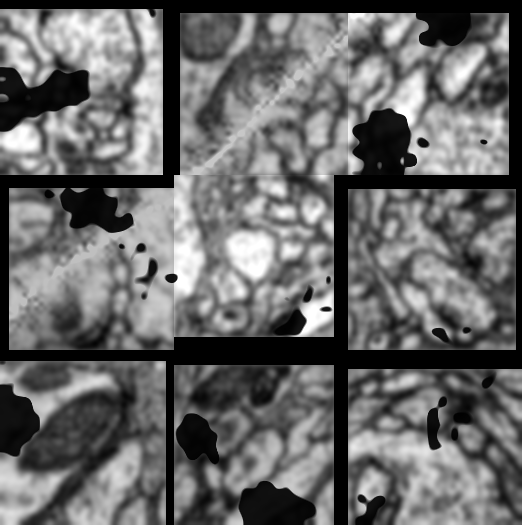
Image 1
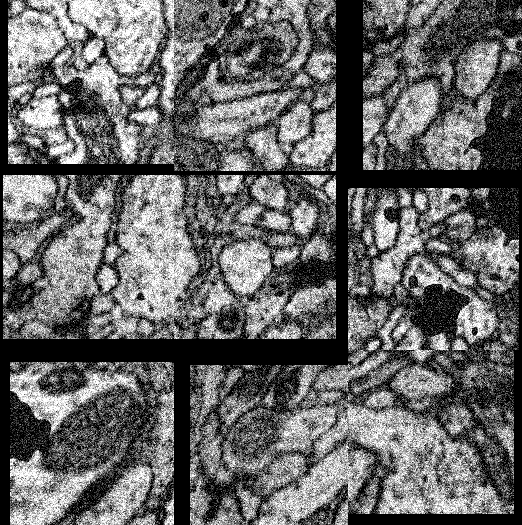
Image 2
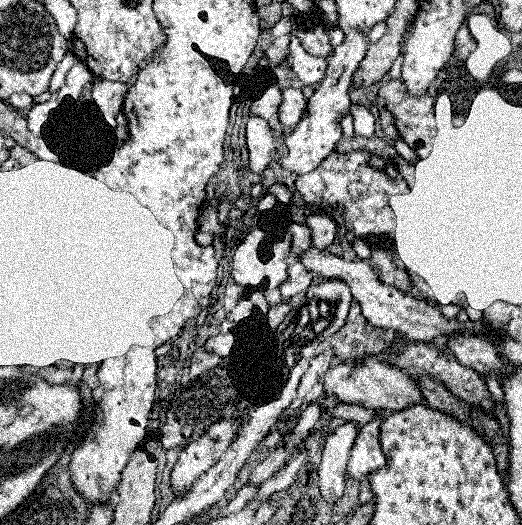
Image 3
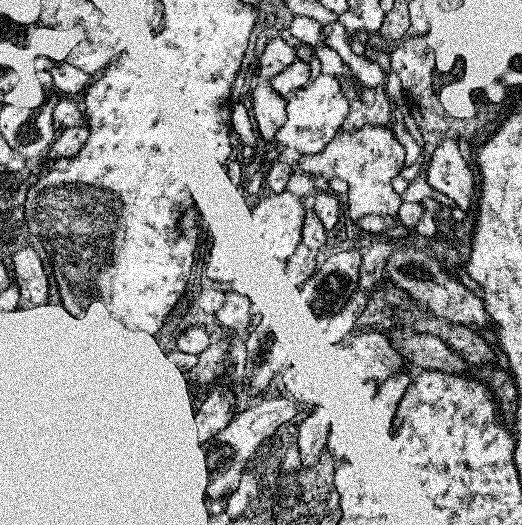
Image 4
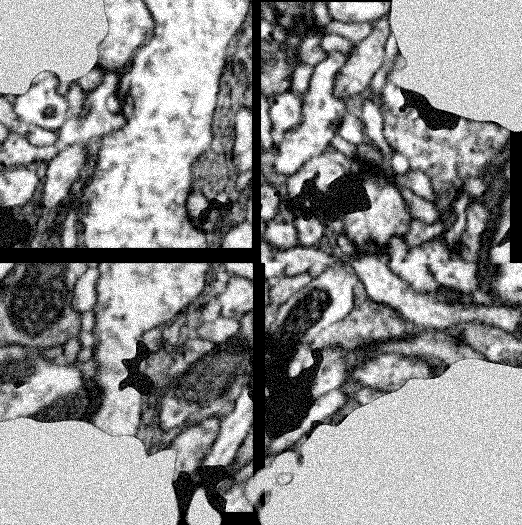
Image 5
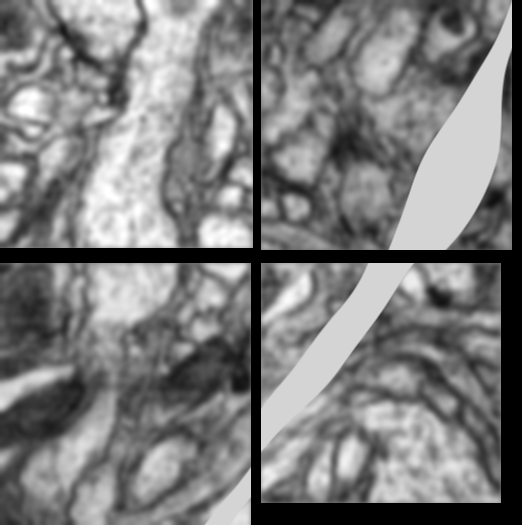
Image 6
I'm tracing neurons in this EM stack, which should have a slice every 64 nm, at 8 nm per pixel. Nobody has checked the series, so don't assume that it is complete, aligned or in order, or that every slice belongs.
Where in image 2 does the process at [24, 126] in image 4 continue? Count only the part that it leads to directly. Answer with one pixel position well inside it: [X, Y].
[37, 114]

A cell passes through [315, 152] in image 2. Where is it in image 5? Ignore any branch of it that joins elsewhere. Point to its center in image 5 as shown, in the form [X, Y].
[324, 114]

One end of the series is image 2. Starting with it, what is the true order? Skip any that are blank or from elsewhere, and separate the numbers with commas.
2, 1, 6, 5, 3, 4

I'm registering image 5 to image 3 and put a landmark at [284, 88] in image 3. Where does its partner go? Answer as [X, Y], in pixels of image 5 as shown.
[272, 90]

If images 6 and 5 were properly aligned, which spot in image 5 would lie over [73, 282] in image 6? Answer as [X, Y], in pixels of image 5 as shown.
[88, 277]

